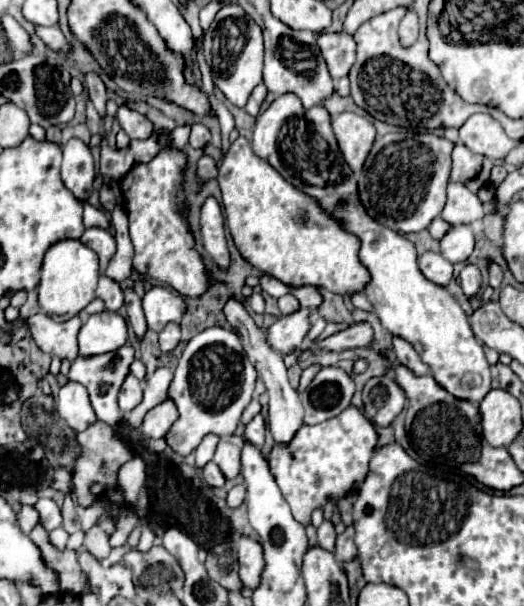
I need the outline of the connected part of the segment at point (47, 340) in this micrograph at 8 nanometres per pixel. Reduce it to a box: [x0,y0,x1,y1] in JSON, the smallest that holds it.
[27,312,81,362]

